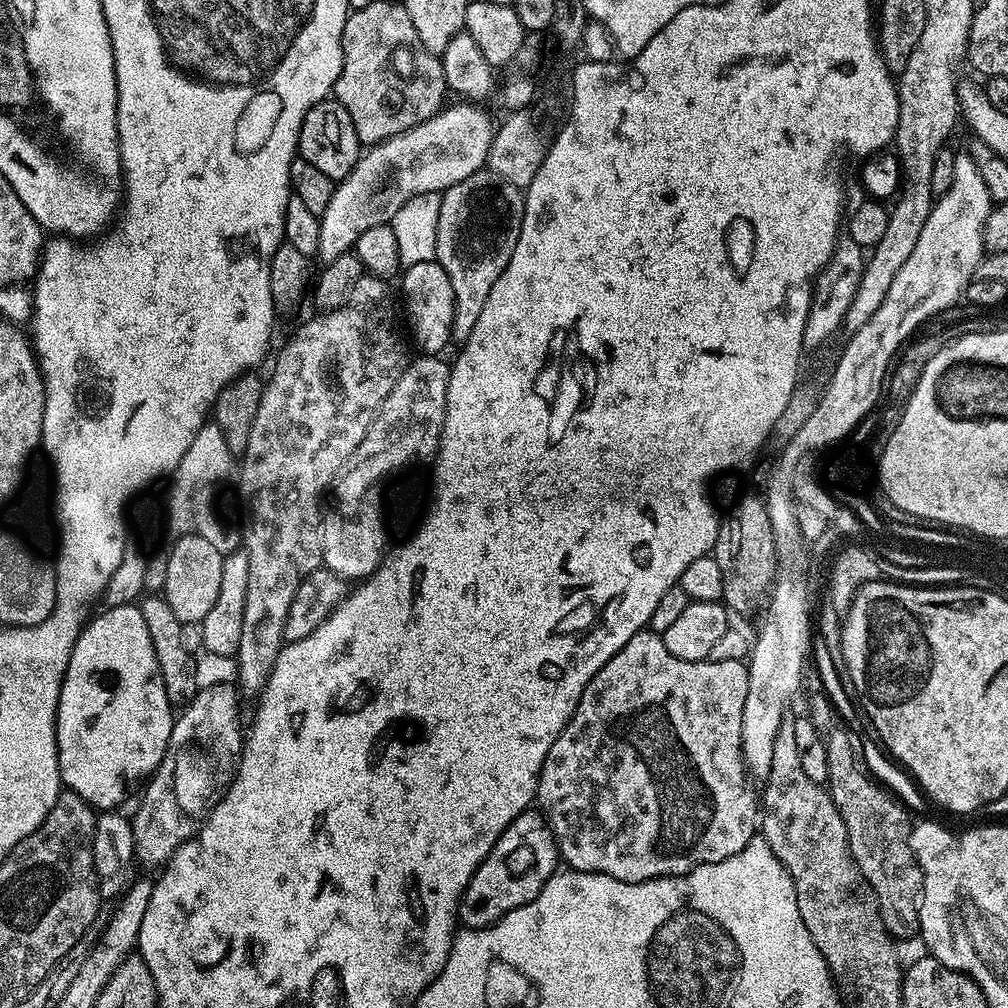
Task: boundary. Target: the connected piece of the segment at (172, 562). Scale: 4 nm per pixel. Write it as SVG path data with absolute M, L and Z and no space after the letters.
M199 534L179 536L171 547L167 549L168 565L162 595L166 602L170 602L170 610L174 610L181 624L199 625L206 618L206 614L210 614L210 609L218 598L225 556L218 554L218 550L214 550L214 546L210 546L210 542L206 542L206 538Z

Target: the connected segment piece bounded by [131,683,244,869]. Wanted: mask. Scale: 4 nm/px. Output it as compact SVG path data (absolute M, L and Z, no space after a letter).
M212 684L197 689L196 695L185 705L184 711L175 717L171 728L170 742L162 762L145 783L143 796L135 814L132 814L133 857L146 868L159 869L170 862L176 851L186 841L192 839L203 827L217 803L228 792L235 780L240 753L243 752L244 736L238 724L237 687L230 684Z

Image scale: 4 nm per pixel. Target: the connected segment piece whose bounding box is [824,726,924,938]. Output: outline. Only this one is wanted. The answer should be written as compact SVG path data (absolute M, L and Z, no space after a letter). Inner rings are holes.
M839 727L827 733L824 741L828 771L826 787L834 806L838 806L838 814L842 814L842 822L846 822L850 854L856 859L862 878L866 878L878 898L882 922L888 933L893 938L915 937L920 926L918 897L924 887L924 879L916 855L908 845L910 819L903 806L864 773L863 766L856 761L856 748L848 733L851 731L847 727Z

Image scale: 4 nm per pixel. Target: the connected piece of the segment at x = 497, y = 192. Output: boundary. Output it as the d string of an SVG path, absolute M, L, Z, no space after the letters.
M487 170L462 178L458 186L450 186L440 197L435 259L446 270L450 286L454 286L452 334L457 341L467 340L474 330L474 322L478 322L486 298L490 298L490 289L502 278L502 270L506 270L510 254L518 246L524 198L521 189Z

